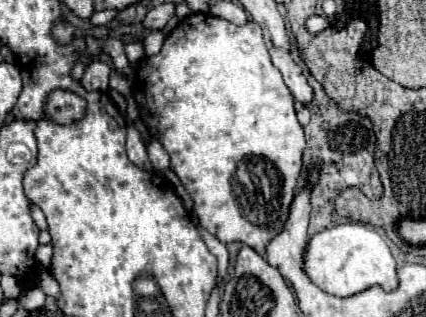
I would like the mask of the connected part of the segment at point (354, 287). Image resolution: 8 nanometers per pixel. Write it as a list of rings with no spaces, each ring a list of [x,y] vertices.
[[[345,223],[315,233],[305,247],[303,271],[319,289],[327,291],[329,295],[337,295],[337,297],[349,297],[349,295],[361,293],[373,285],[381,285],[387,291],[397,287],[397,263],[387,247],[387,243],[383,241],[383,237],[367,223]]]

